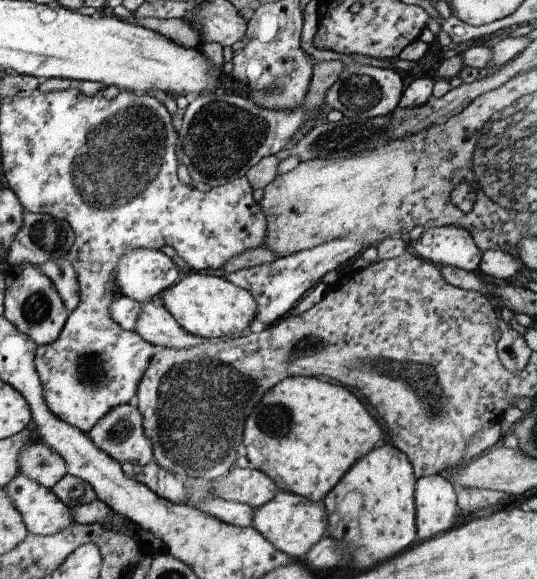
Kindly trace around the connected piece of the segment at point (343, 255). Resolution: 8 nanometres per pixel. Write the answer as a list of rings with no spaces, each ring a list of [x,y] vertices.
[[[361,239],[333,240],[311,249],[278,257],[273,262],[228,273],[226,280],[232,280],[235,285],[253,293],[253,297],[257,300],[257,316],[254,316],[253,324],[250,324],[250,328],[244,334],[262,332],[265,328],[284,319],[284,314],[302,298],[304,292],[316,286],[316,282],[320,282],[320,278],[326,272],[335,270],[350,258],[354,258],[356,254],[362,253],[363,249],[365,249],[365,243]]]

